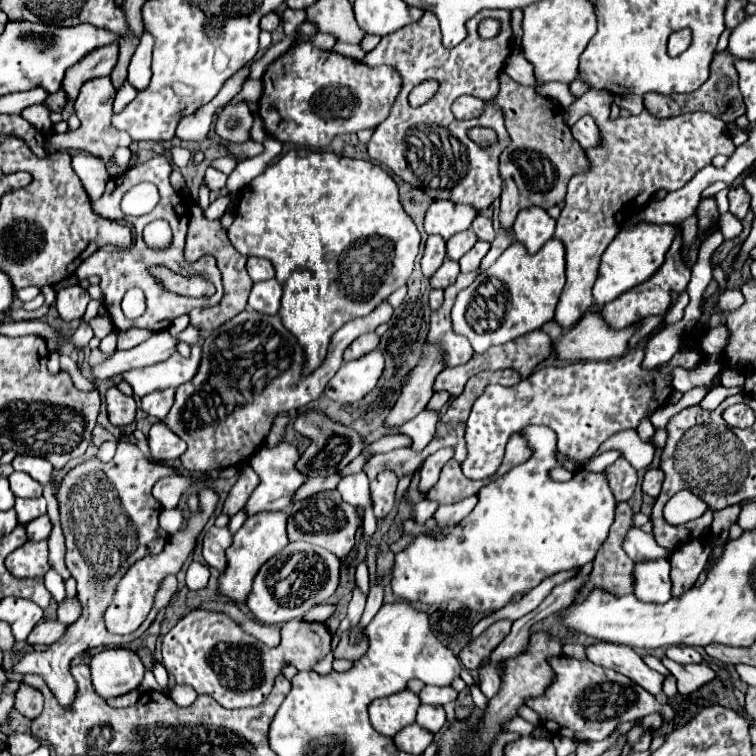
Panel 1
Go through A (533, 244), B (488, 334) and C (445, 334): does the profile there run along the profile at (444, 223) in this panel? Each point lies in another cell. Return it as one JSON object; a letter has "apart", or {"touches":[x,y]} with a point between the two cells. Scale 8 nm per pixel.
{"A":"apart","B":"apart","C":"apart"}

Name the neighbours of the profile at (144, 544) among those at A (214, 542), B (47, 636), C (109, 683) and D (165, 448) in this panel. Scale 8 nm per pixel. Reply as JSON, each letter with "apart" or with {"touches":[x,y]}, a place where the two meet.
{"A":"apart","B":{"touches":[60,637]},"C":{"touches":[113,646]},"D":{"touches":[163,462]}}

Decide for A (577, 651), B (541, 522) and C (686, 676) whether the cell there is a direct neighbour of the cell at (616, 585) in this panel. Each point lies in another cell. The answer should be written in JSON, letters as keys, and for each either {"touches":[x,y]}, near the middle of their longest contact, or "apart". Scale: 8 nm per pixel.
{"A":"apart","B":{"touches":[607,534]},"C":"apart"}

